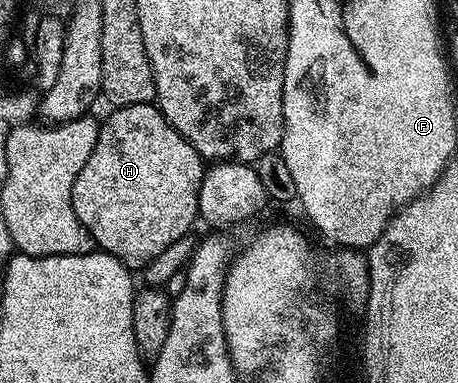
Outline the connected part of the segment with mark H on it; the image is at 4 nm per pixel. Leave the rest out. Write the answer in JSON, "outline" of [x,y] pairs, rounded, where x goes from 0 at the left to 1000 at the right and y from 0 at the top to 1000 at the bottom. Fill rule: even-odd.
{"outline":[[[332,269],[258,279],[238,287],[238,292],[238,300],[218,321],[214,379],[205,379],[205,399],[197,399],[197,420],[188,420],[188,431],[179,431],[179,452],[170,452],[170,462],[162,473],[162,493],[157,496],[162,556],[170,556],[170,577],[179,577],[183,595],[199,608],[203,637],[216,653],[231,666],[247,666],[260,687],[271,689],[282,702],[312,702],[328,681],[336,681],[336,671],[345,671],[345,661],[354,661],[354,650],[362,650],[362,640],[380,640],[380,629],[389,629],[400,614],[408,614],[421,601],[417,595],[419,580],[430,580],[437,559],[432,504],[445,470],[450,426],[424,389],[424,379],[415,379],[415,368],[406,368],[406,358],[391,352],[371,326],[371,316],[362,316],[349,282]]]}

